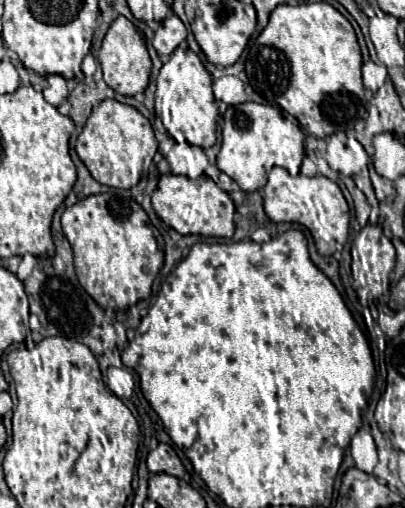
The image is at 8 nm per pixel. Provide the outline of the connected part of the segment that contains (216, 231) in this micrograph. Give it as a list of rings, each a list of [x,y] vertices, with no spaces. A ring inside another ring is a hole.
[[[162,175],[158,189],[152,193],[152,207],[158,217],[180,235],[204,235],[204,237],[232,237],[234,233],[234,203],[226,191],[222,191],[210,177],[202,175],[192,181],[184,175]]]

